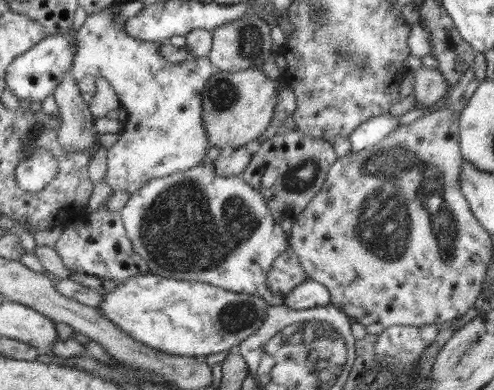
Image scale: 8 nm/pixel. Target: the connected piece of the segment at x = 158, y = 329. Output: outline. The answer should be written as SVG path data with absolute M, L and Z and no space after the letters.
M148 272L131 276L110 292L103 293L103 301L98 310L103 317L139 343L171 355L197 357L225 350L230 352L237 348L243 340L262 326L268 307L267 302L258 295L227 291L202 281L174 280Z

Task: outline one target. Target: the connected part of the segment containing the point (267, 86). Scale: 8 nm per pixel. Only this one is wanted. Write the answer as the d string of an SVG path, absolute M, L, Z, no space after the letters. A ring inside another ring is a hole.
M260 68L236 72L217 70L202 91L202 122L211 146L238 148L257 143L257 138L268 129L277 97L277 82L266 77Z

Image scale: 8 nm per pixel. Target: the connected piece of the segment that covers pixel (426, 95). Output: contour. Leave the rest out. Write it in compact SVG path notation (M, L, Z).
M422 66L413 73L415 73L413 94L417 104L434 105L448 93L449 84L438 69Z

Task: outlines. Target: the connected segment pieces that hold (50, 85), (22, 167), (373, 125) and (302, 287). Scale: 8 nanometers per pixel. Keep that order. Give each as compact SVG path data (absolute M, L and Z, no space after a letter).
M70 33L47 36L40 40L34 47L12 60L12 64L5 72L5 88L9 88L20 101L42 103L44 98L53 94L56 85L69 74L73 65L72 59L74 59L76 44L77 39L73 39Z
M36 149L16 168L17 185L26 192L40 192L56 176L58 163L55 156L46 149Z
M389 113L366 120L348 136L352 146L351 150L354 152L372 150L374 146L390 136L398 126L400 126L398 119Z
M308 278L294 287L287 295L282 305L294 310L302 310L318 306L326 306L331 302L329 290L319 282Z

